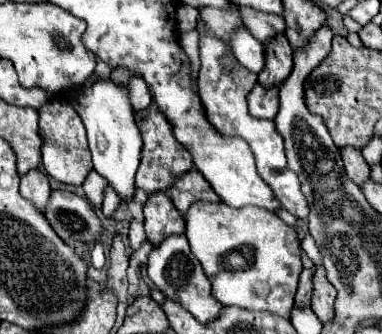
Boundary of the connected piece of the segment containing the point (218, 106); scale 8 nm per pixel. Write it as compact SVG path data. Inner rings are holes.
M203 35L199 39L199 57L201 57L201 69L199 69L199 91L201 91L201 101L205 105L207 111L207 119L209 123L223 135L239 135L243 137L251 151L255 153L255 161L257 161L257 171L261 175L261 179L271 187L275 199L279 199L279 203L283 203L283 207L293 213L299 219L305 219L309 215L309 207L307 201L301 193L301 185L297 175L287 167L287 159L285 159L285 147L283 147L283 137L275 131L275 123L269 119L255 119L249 115L247 111L247 93L253 89L253 85L257 83L257 75L247 71L247 67L235 63L231 67L231 71L225 71L223 67L223 57L227 55L227 45L217 39L217 37L209 37Z

